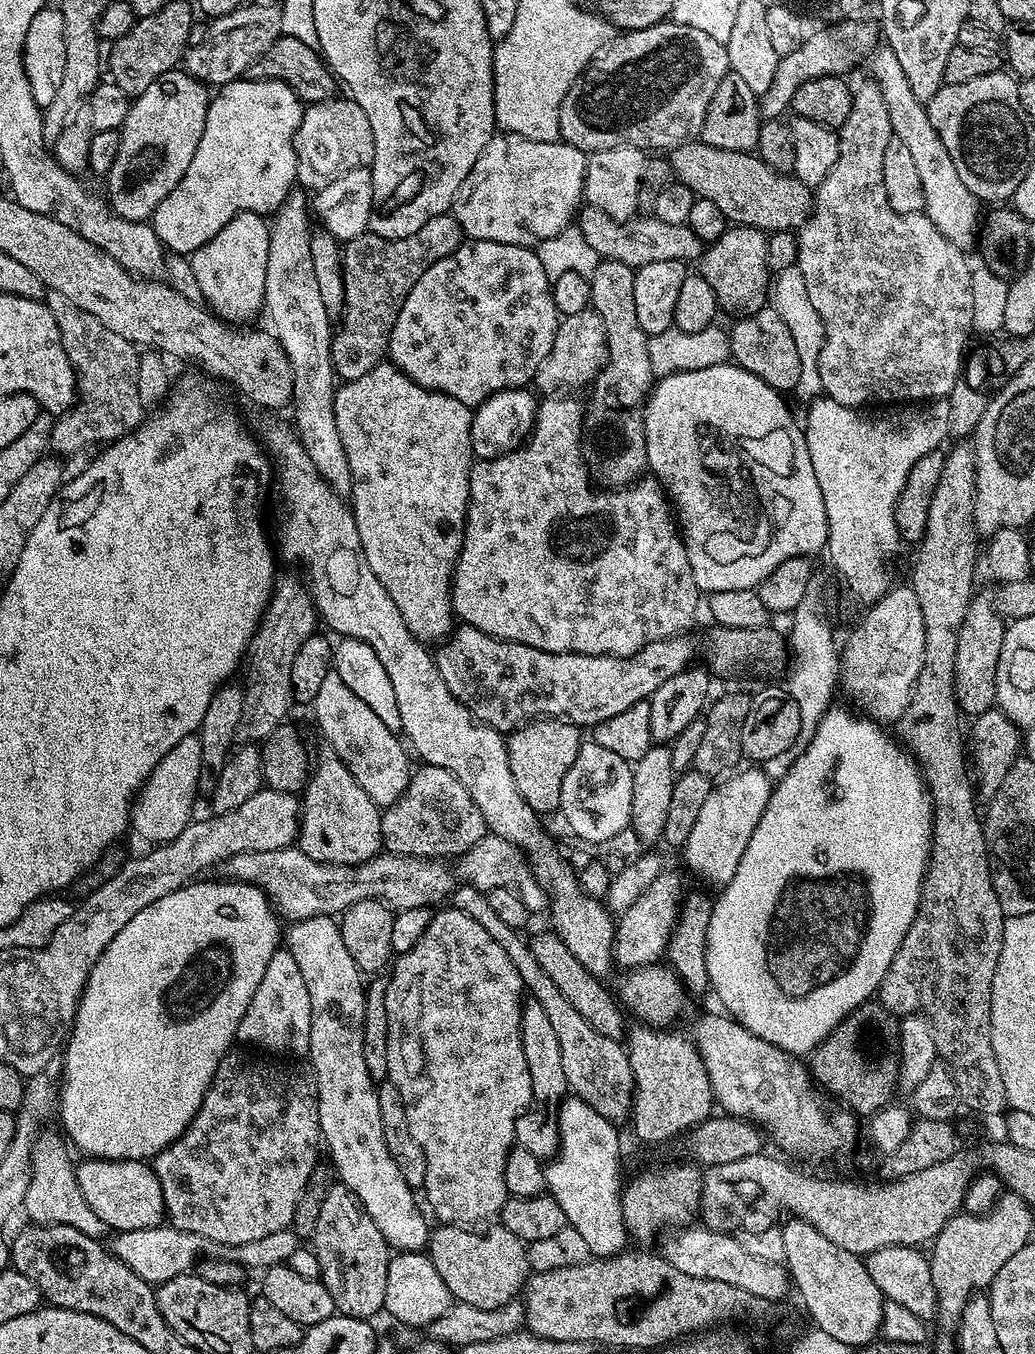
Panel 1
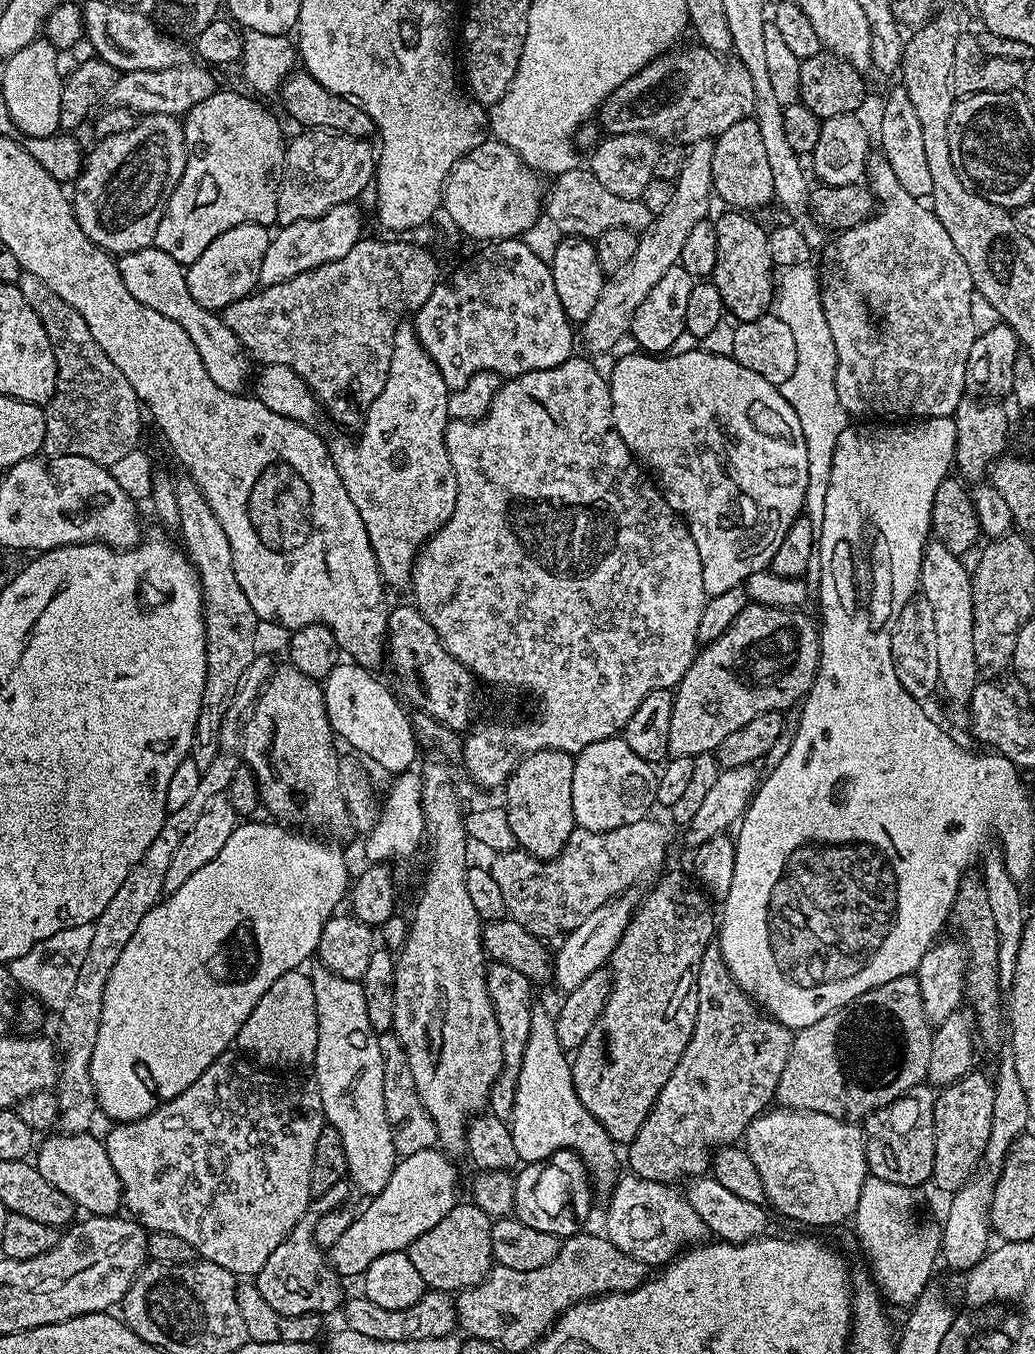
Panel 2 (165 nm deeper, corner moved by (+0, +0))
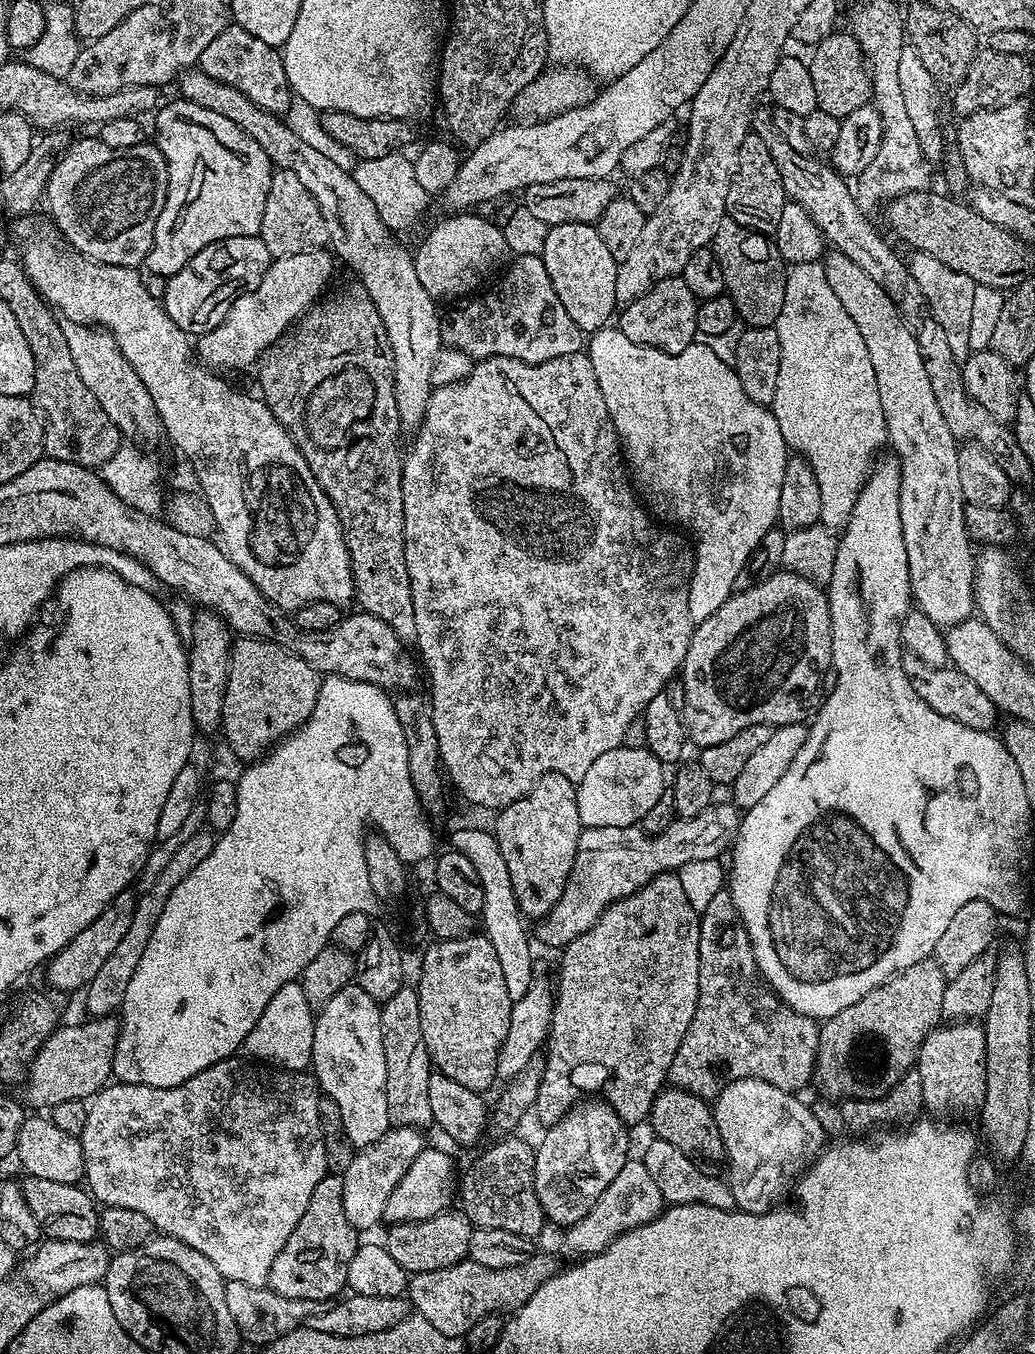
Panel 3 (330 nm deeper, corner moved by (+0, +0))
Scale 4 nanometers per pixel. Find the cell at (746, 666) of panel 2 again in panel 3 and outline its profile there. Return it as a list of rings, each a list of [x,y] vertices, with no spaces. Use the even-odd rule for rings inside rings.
[[[777,570],[770,578],[760,580],[754,586],[733,591],[731,598],[722,602],[722,606],[718,606],[718,610],[714,610],[714,614],[710,614],[710,618],[706,618],[701,624],[695,625],[692,641],[682,665],[682,677],[684,676],[682,719],[687,739],[691,743],[693,740],[697,749],[709,748],[710,746],[718,746],[718,742],[726,742],[726,738],[734,738],[734,734],[738,734],[738,730],[742,730],[746,726],[754,726],[755,724],[777,726],[807,721],[822,703],[822,693],[825,691],[824,675],[830,672],[831,668],[832,623],[828,609],[828,594],[821,585],[815,584],[813,580],[807,580],[804,576],[799,576],[794,572]]]

